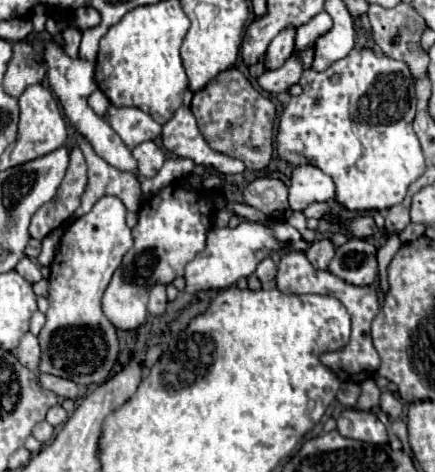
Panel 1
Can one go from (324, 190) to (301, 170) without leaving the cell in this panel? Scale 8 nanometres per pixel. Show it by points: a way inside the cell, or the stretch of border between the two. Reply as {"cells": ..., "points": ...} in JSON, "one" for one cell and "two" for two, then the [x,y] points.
{"cells":"one","points":[[319,190]]}

